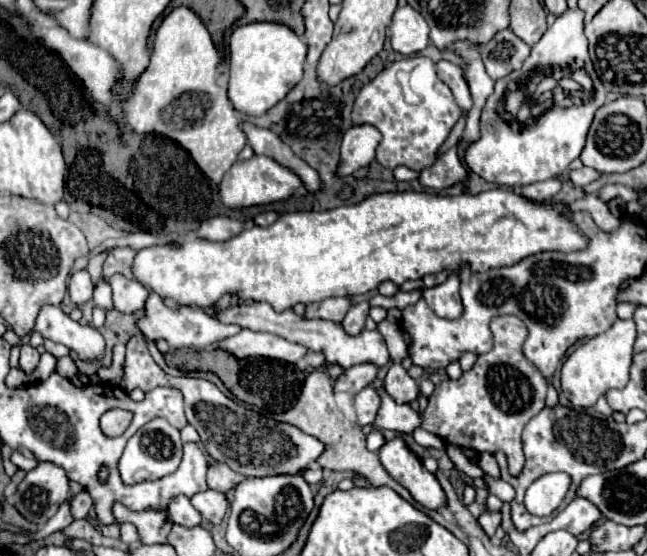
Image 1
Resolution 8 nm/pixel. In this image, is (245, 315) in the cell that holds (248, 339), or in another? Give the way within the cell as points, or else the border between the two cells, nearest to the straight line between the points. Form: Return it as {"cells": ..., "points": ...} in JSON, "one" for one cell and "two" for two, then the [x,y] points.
{"cells":"two","points":[[242,329],[250,328],[259,332],[270,332],[271,334],[282,336],[285,340],[289,340],[289,342],[301,344],[307,351]]}

